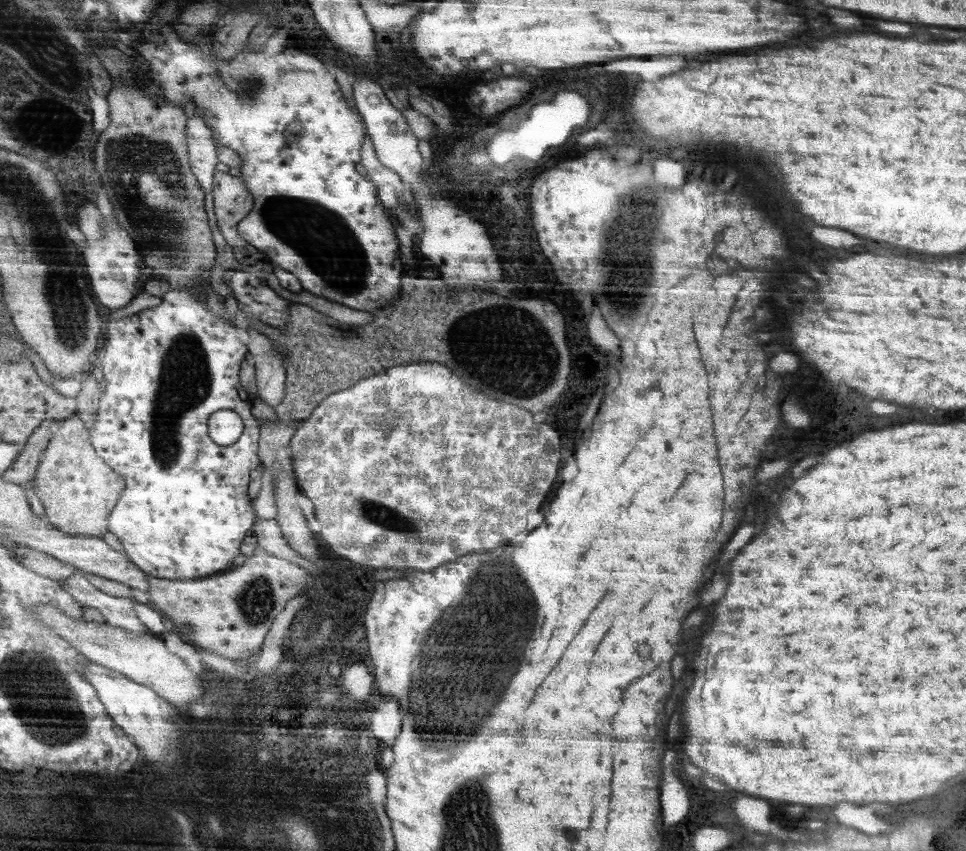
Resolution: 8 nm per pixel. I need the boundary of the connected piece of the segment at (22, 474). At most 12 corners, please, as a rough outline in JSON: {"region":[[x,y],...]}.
{"region":[[47,422],[27,440],[5,482],[25,486],[37,478],[51,444]]}

